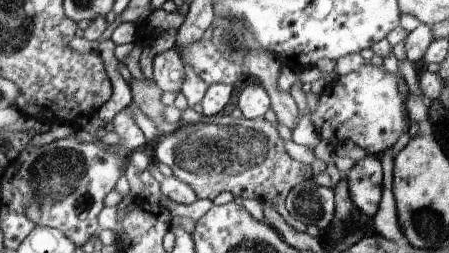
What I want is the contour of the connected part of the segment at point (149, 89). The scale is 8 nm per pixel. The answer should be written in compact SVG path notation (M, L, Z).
M132 77L128 84L132 91L132 103L158 125L162 120L161 113L164 108L160 101L162 92L153 80L138 80Z

